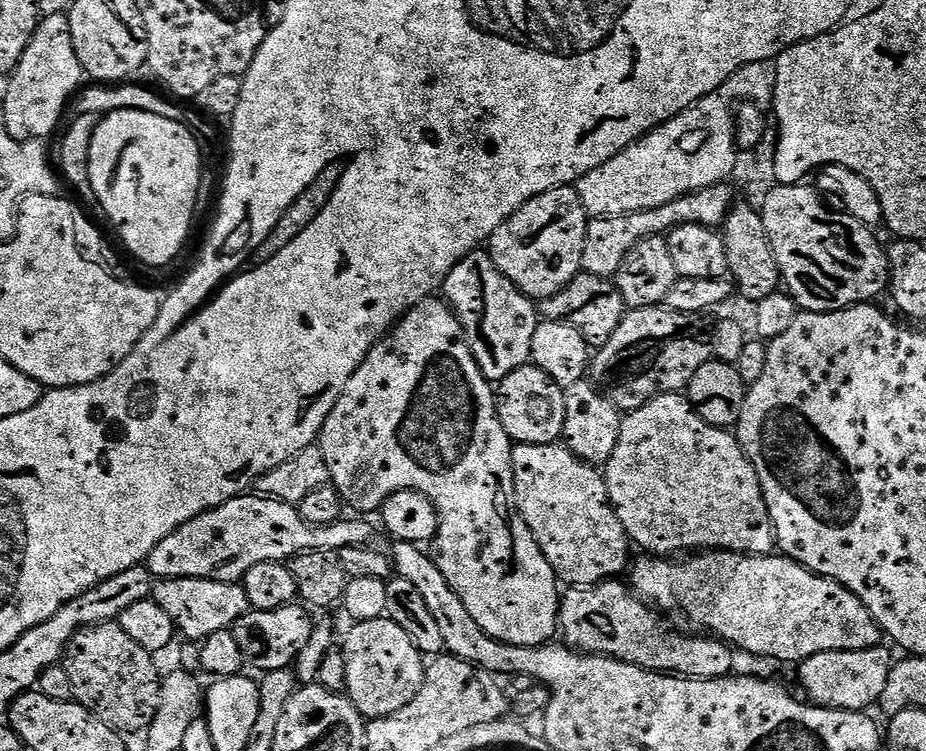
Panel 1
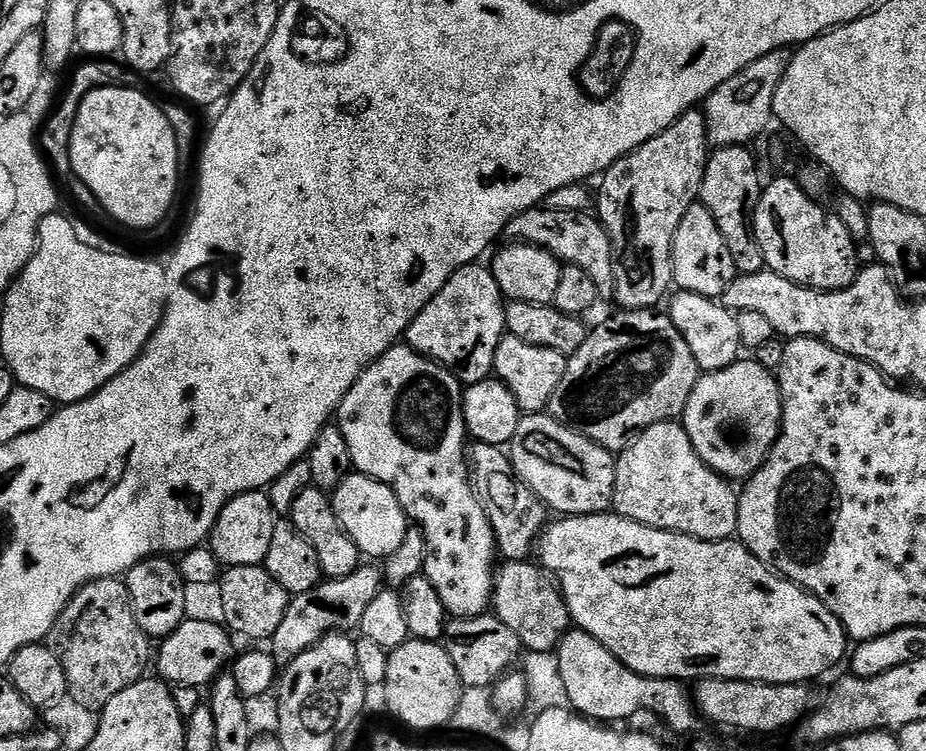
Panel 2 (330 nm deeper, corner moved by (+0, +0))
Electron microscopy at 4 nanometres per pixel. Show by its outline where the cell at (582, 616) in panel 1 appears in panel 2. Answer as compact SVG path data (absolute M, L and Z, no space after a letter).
M509 560L501 563L494 572L490 608L498 619L517 634L528 652L551 653L570 631L570 617L564 595L552 577L536 562Z

